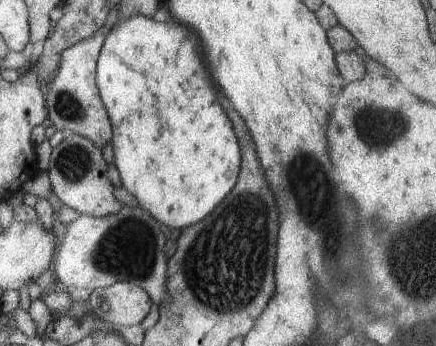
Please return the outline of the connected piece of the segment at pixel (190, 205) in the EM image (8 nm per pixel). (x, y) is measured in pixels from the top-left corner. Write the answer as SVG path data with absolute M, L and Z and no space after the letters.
M130 16L130 18L117 21L100 48L95 65L95 82L111 128L112 163L118 172L122 187L134 196L136 202L140 204L140 208L144 208L145 212L154 216L160 224L166 224L168 228L182 228L186 224L194 224L194 222L202 220L216 204L222 202L236 184L241 155L236 136L230 126L230 120L226 118L224 110L220 108L220 104L216 100L216 92L212 90L212 86L208 82L199 51L198 38L192 32L188 32L180 23L154 22L151 18L144 16Z

